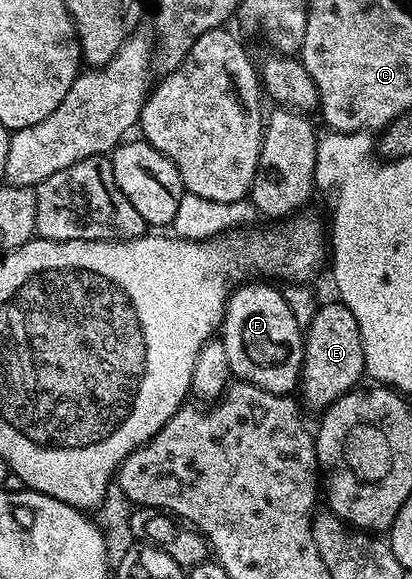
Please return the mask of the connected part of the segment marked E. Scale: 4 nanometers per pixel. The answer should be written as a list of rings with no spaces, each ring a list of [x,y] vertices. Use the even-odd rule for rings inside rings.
[[[319,303],[312,322],[304,328],[300,400],[307,409],[325,410],[347,392],[355,391],[359,387],[358,379],[363,379],[366,370],[364,342],[360,338],[360,326],[356,326],[356,317],[348,306],[333,303]]]

